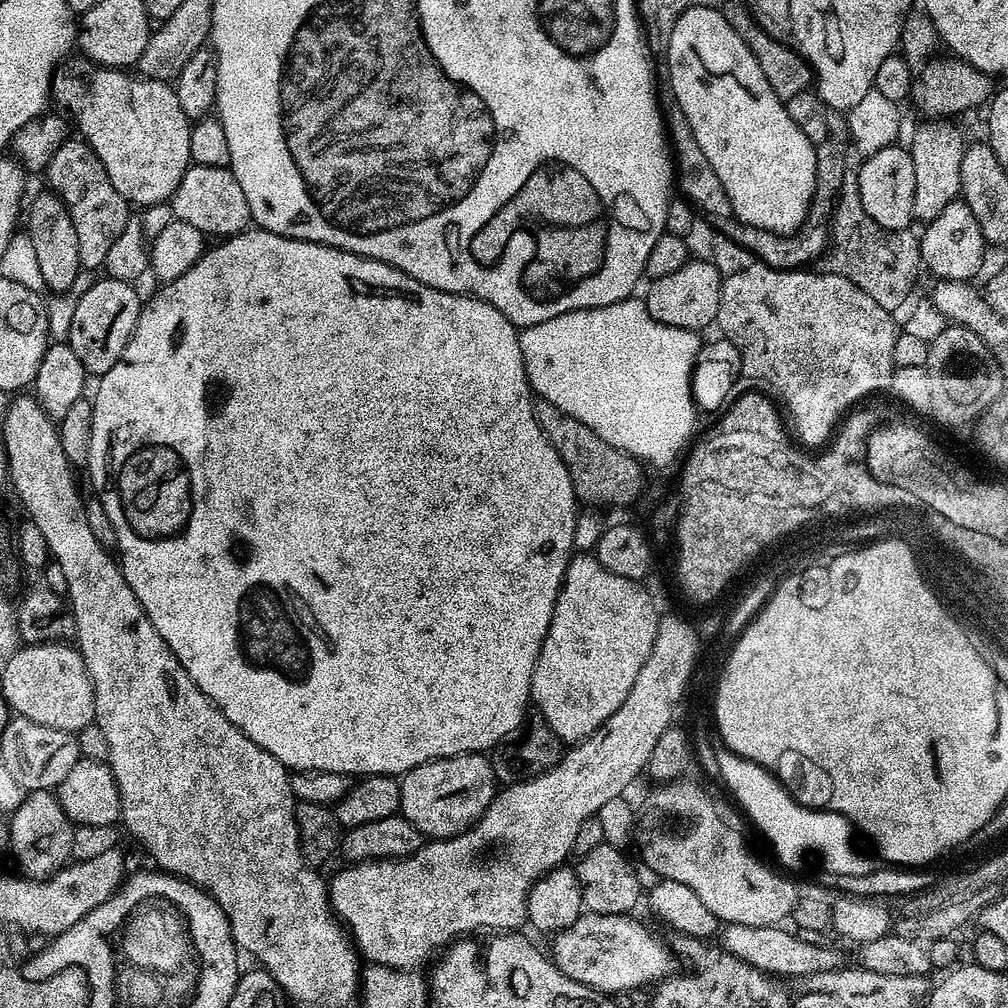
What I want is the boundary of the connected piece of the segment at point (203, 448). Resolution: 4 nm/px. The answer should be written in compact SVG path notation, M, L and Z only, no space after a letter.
M245 230L236 236L221 239L217 244L220 244L217 248L209 247L202 259L190 266L190 270L169 279L165 288L158 289L149 300L147 297L143 301L140 317L132 337L128 339L126 350L122 350L118 362L114 362L114 366L110 366L110 370L99 377L96 396L91 397L94 422L86 471L92 475L95 495L102 506L106 506L110 522L114 522L115 551L130 590L134 590L142 610L148 615L148 621L154 630L158 630L158 634L162 634L166 646L170 646L178 662L182 662L186 674L190 674L190 678L208 695L222 715L235 728L242 730L250 742L262 746L262 750L278 758L278 762L282 762L289 770L342 772L349 778L399 777L431 760L487 753L497 744L507 741L526 719L532 695L534 666L552 621L556 595L564 583L564 571L574 552L572 539L578 517L578 501L570 474L534 418L534 393L528 387L517 325L508 321L485 300L461 296L459 292L439 292L388 264L341 248L331 248L309 240L292 240L289 236L263 230Z

